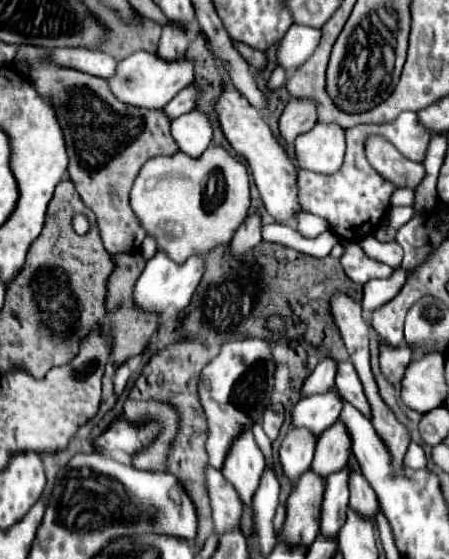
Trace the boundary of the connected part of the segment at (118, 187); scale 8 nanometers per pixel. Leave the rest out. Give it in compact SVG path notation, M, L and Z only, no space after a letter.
M20 46L18 58L22 56L32 64L32 86L40 96L50 100L56 112L70 158L68 178L74 182L84 206L94 212L108 254L114 256L136 252L140 250L146 232L138 224L128 204L130 188L146 160L156 156L172 156L178 152L178 144L174 144L170 134L170 120L162 114L162 110L134 108L116 100L104 78L48 62L38 62L42 50L44 48L38 46Z

